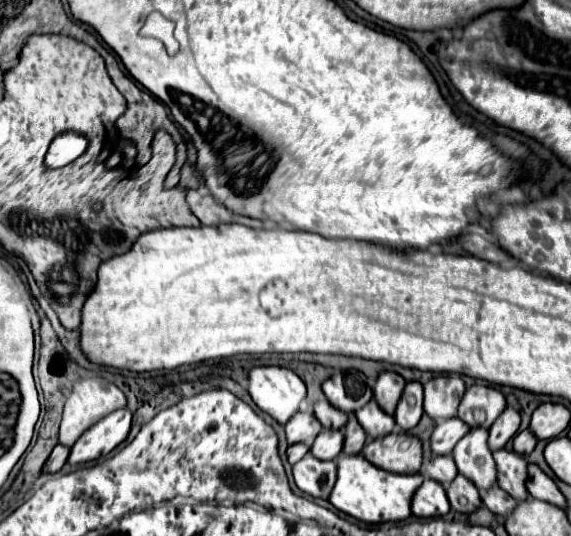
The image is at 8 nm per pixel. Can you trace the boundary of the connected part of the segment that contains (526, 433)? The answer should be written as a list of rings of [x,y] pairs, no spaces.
[[[523,430],[523,432],[519,432],[515,438],[513,438],[513,450],[517,452],[517,454],[531,454],[533,452],[533,448],[535,448],[535,444],[537,444],[537,438],[533,436],[533,432],[531,430]]]

